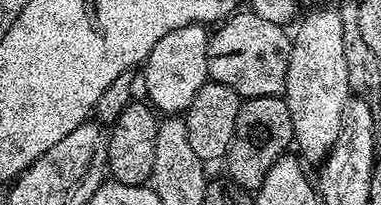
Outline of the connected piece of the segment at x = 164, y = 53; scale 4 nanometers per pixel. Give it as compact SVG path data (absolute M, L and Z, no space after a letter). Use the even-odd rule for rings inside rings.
M190 23L181 29L173 29L173 33L165 33L153 45L142 64L141 72L145 77L148 95L146 102L156 112L164 116L178 116L186 112L193 101L197 89L208 82L207 74L207 41L209 31L202 23ZM164 111L164 112L163 112Z

